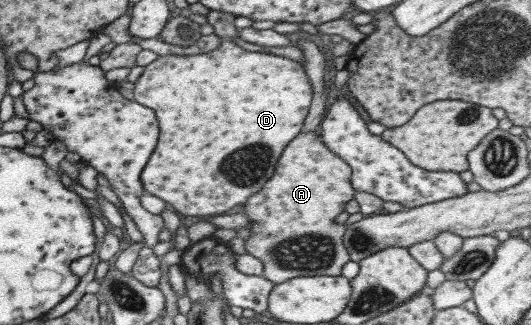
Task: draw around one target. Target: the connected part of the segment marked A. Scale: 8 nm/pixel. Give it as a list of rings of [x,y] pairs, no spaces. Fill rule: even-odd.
[[[310,131],[300,132],[286,145],[275,168],[262,189],[242,203],[243,213],[252,221],[248,229],[252,234],[244,241],[246,254],[260,260],[262,276],[274,285],[297,276],[340,275],[342,266],[350,261],[341,241],[346,224],[334,223],[332,219],[344,210],[348,200],[354,198],[350,167],[326,148],[326,145],[322,145],[321,136],[315,136],[314,131]]]

